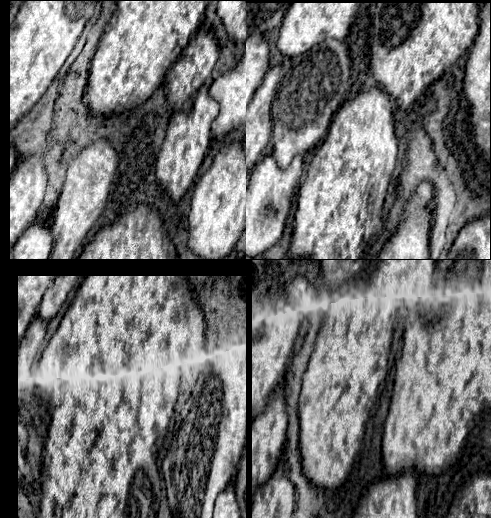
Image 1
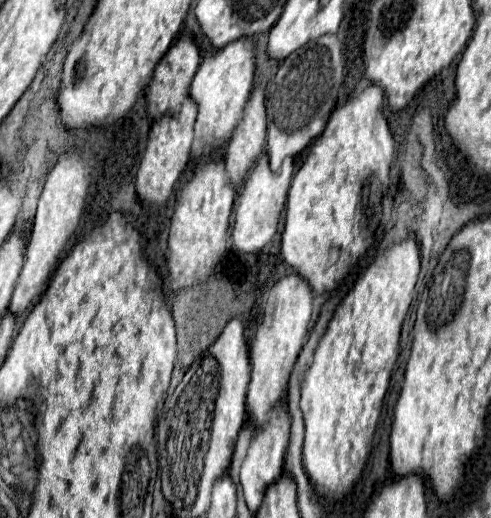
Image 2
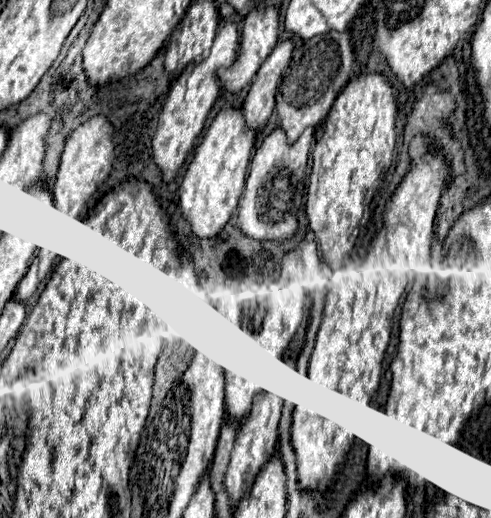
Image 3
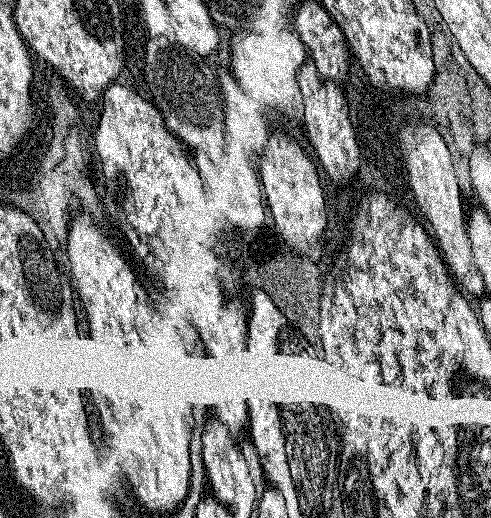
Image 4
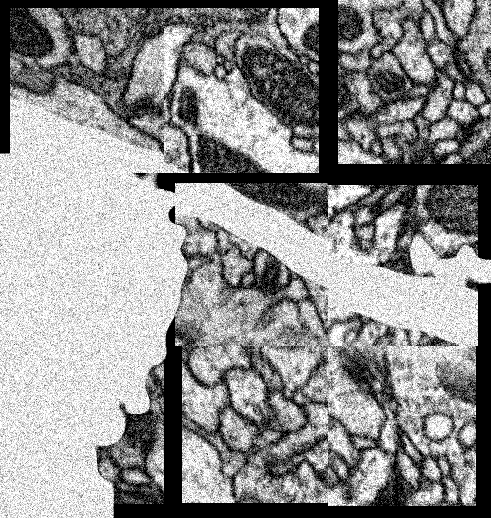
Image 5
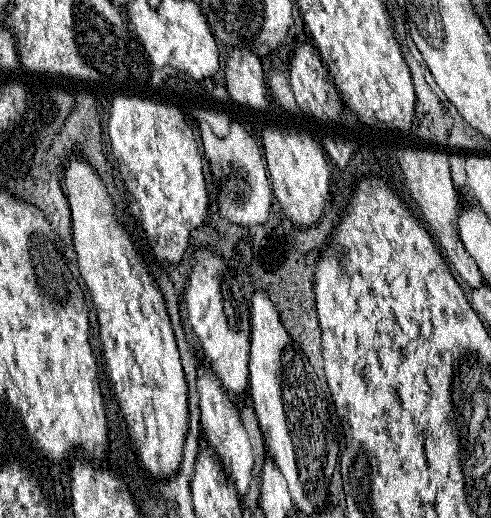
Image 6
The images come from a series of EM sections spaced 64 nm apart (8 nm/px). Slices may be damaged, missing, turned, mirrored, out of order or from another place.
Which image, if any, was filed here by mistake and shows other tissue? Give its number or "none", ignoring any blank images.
5

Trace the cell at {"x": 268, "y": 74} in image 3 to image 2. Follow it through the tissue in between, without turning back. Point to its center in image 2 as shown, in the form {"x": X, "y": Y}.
{"x": 248, "y": 141}

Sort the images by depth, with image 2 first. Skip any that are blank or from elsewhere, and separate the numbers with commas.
2, 4, 1, 6, 3

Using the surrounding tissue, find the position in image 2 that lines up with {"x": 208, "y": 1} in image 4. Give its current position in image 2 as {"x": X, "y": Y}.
{"x": 278, "y": 2}

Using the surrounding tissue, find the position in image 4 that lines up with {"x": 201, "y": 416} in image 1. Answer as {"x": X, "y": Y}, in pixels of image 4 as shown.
{"x": 299, "y": 409}

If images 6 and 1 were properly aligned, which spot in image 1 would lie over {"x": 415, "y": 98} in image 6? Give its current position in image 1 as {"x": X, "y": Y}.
{"x": 91, "y": 72}

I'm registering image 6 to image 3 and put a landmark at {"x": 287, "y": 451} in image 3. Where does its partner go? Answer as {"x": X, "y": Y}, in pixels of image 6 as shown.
{"x": 190, "y": 431}

